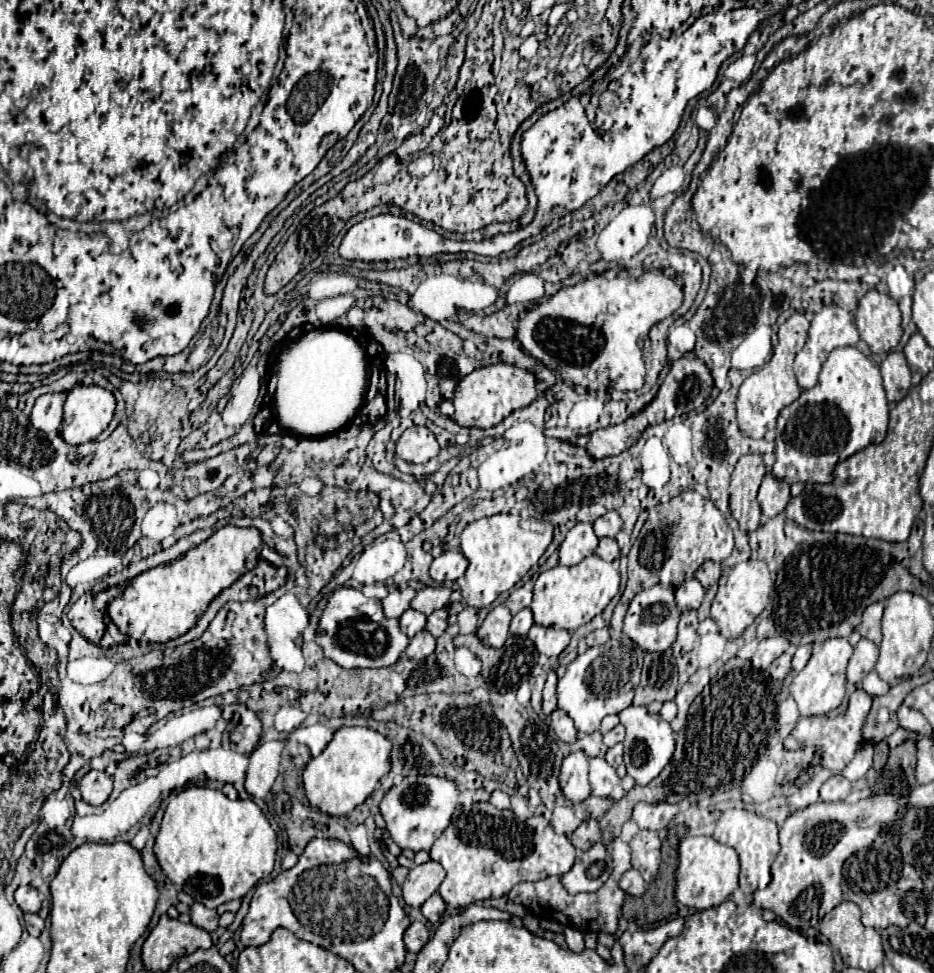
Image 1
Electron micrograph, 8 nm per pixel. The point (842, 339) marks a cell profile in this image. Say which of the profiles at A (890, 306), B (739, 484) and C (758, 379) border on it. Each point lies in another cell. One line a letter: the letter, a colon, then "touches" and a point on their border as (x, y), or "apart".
A: touches (856, 327)
B: apart
C: touches (794, 359)

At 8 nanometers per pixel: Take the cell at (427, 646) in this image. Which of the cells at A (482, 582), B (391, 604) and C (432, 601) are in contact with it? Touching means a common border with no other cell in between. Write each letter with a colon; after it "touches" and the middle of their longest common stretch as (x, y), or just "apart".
A: apart
B: apart
C: apart

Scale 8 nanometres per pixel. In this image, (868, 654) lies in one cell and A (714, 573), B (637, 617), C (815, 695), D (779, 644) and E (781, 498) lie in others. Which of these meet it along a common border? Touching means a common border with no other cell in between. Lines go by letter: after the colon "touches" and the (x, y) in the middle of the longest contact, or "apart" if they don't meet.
A: apart
B: apart
C: touches (847, 665)
D: apart
E: apart

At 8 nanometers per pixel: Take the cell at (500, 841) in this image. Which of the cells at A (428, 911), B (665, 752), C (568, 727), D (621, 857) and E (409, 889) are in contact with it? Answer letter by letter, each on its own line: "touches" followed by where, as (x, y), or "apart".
A: touches (443, 899)
B: apart
C: apart
D: touches (532, 880)
E: touches (444, 871)

